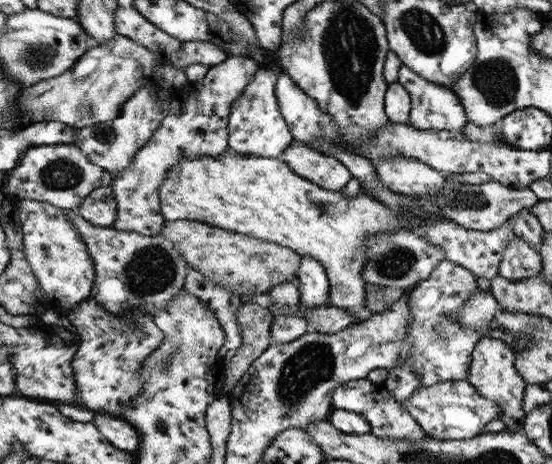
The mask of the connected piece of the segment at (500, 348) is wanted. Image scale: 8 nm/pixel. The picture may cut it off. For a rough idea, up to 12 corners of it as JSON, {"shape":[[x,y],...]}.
{"shape":[[506,341],[475,347],[471,381],[502,408],[506,430],[523,430],[524,390]]}

